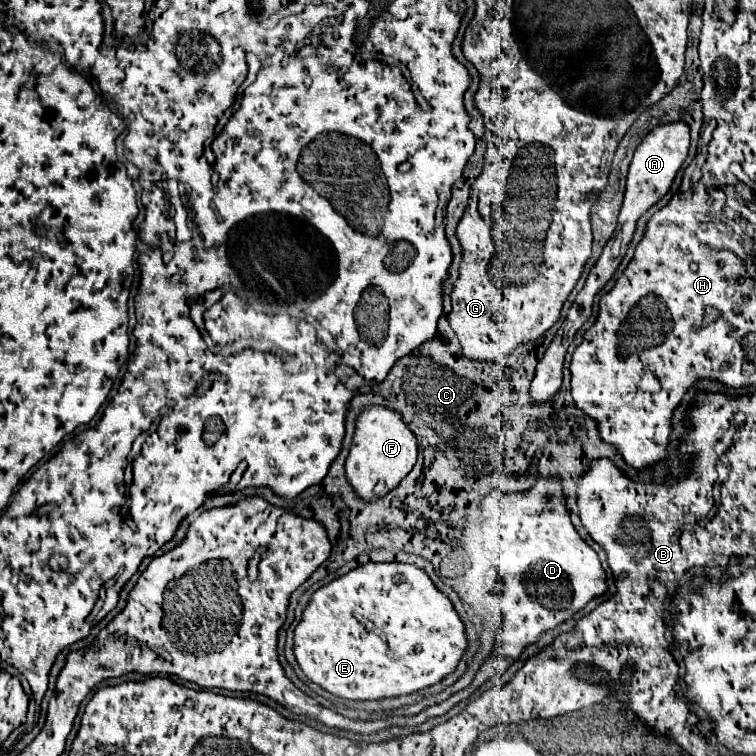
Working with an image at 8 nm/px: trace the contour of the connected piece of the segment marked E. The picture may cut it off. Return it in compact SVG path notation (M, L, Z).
M364 564L318 588L294 630L294 656L314 684L346 700L382 700L418 692L452 674L468 648L464 622L450 598L414 564Z

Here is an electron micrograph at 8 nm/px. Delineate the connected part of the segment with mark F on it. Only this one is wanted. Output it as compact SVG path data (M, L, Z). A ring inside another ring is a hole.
M372 406L364 414L360 414L356 422L356 434L346 460L346 478L362 502L380 500L390 490L400 486L404 476L408 476L408 472L416 464L416 454L416 438L408 430L408 426L404 426L400 414Z

